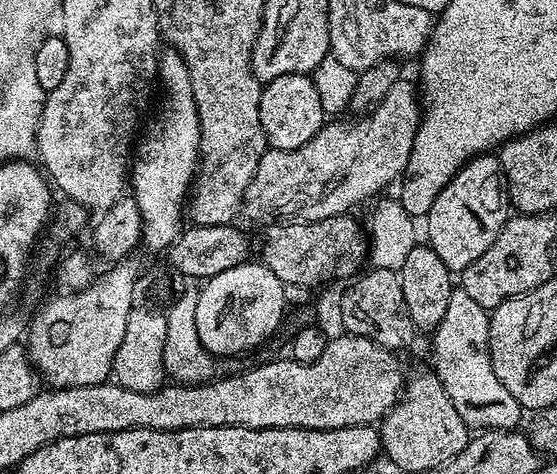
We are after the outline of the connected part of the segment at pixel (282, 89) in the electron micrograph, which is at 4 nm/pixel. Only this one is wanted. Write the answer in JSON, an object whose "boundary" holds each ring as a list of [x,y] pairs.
{"boundary":[[[307,74],[278,76],[263,83],[260,91],[258,120],[262,120],[262,132],[269,147],[273,150],[293,150],[302,148],[324,127],[326,115],[322,100],[318,97],[318,88]]]}

